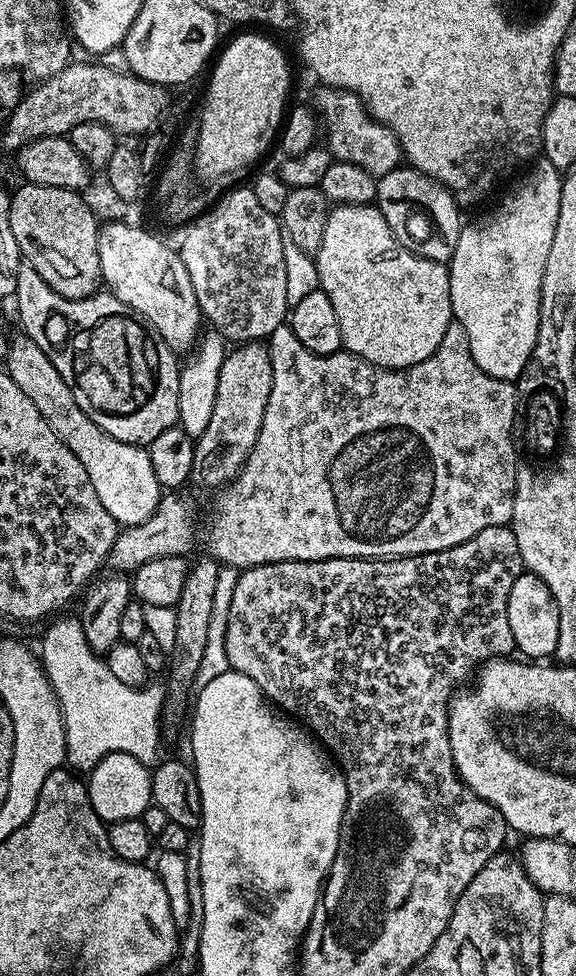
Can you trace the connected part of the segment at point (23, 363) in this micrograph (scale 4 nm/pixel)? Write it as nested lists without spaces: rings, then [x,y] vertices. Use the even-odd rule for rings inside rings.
[[[27,338],[21,339],[20,348],[13,347],[6,357],[6,371],[12,381],[38,406],[38,414],[46,418],[50,430],[66,442],[66,446],[82,462],[86,475],[94,486],[94,494],[106,506],[109,514],[116,519],[117,525],[142,524],[156,513],[162,503],[162,489],[154,466],[148,457],[147,447],[139,444],[127,444],[110,434],[106,434],[92,419],[74,402],[74,394],[70,386],[54,370],[54,362],[42,354],[36,343]]]

